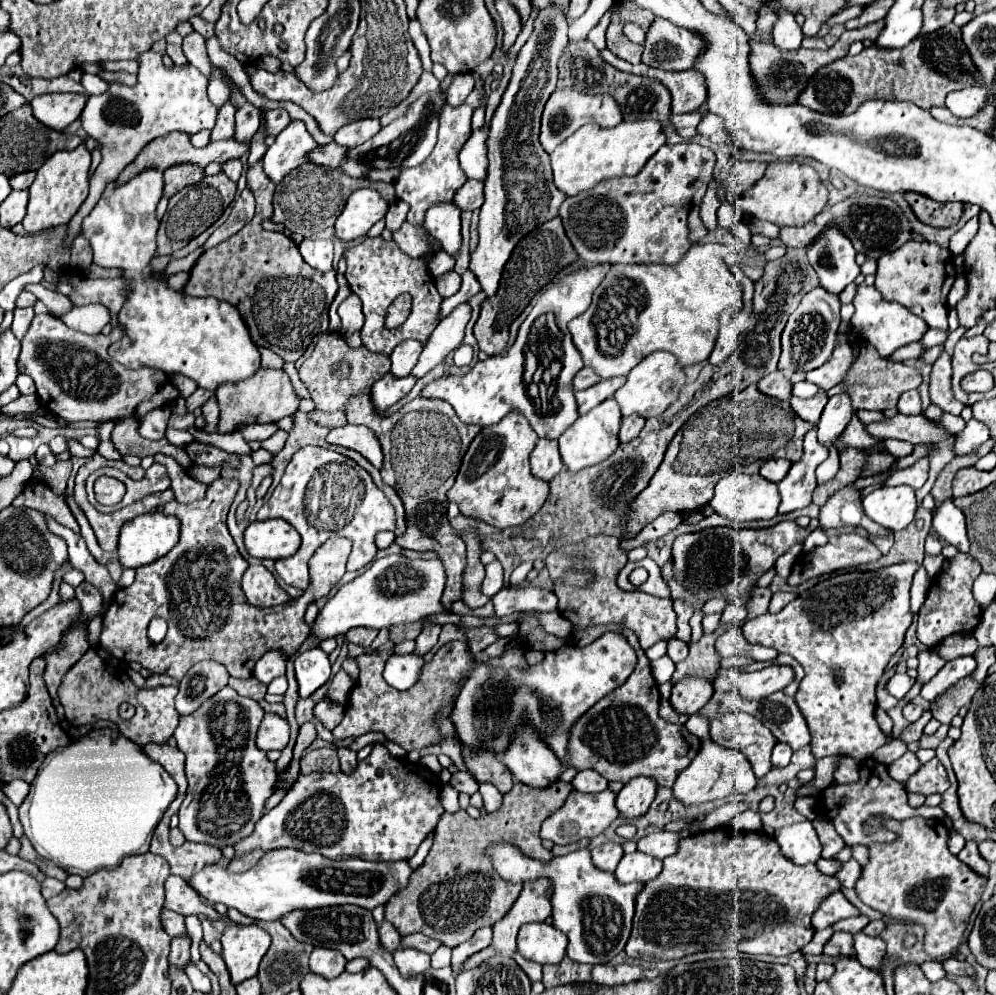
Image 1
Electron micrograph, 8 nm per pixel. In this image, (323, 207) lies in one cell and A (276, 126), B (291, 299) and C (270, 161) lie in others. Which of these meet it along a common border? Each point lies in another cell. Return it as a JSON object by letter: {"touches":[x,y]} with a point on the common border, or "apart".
{"A":"apart","B":{"touches":[271,202]},"C":{"touches":[291,170]}}

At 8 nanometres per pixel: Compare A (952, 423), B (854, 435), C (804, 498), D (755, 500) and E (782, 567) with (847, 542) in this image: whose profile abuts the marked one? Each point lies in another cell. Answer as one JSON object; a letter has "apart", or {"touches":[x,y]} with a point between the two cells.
{"A":"apart","B":"apart","C":"apart","D":"apart","E":{"touches":[793,565]}}

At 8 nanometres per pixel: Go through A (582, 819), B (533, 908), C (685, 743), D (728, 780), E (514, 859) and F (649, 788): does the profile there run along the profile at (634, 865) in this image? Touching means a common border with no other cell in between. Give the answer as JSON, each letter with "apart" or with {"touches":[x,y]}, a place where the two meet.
{"A":"apart","B":"apart","C":"apart","D":"apart","E":{"touches":[627,882]},"F":"apart"}

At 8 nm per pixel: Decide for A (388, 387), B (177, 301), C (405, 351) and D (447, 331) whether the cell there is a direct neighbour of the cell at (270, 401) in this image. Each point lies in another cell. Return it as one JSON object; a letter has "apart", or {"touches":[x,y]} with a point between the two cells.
{"A":"apart","B":{"touches":[237,380]},"C":"apart","D":"apart"}

